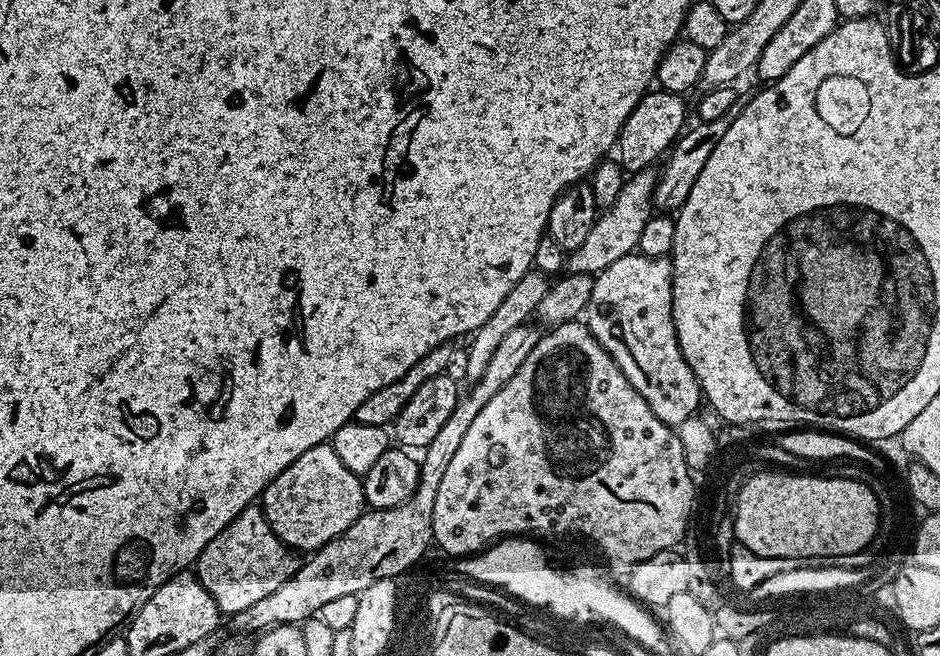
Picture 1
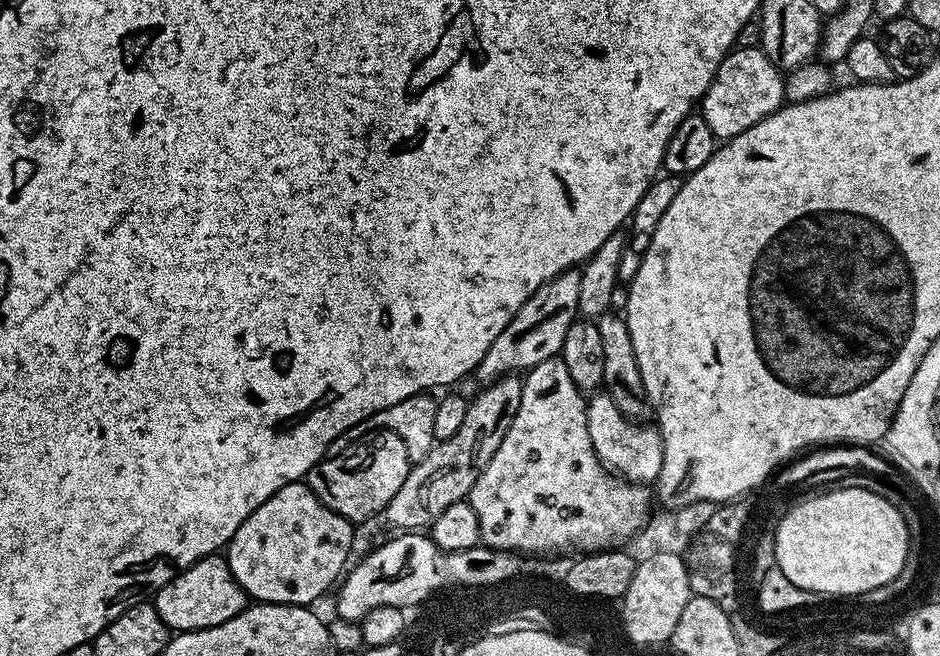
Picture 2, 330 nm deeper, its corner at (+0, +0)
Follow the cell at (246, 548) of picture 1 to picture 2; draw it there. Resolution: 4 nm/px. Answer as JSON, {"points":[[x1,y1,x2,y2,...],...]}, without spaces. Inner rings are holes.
{"points":[[213,554,204,556,185,572,179,572,173,580,166,582,166,586,155,592,154,603,166,627,179,634,230,622,234,614,248,607,250,597,242,590,242,586,238,586,234,574,230,574,227,559,223,555]]}

